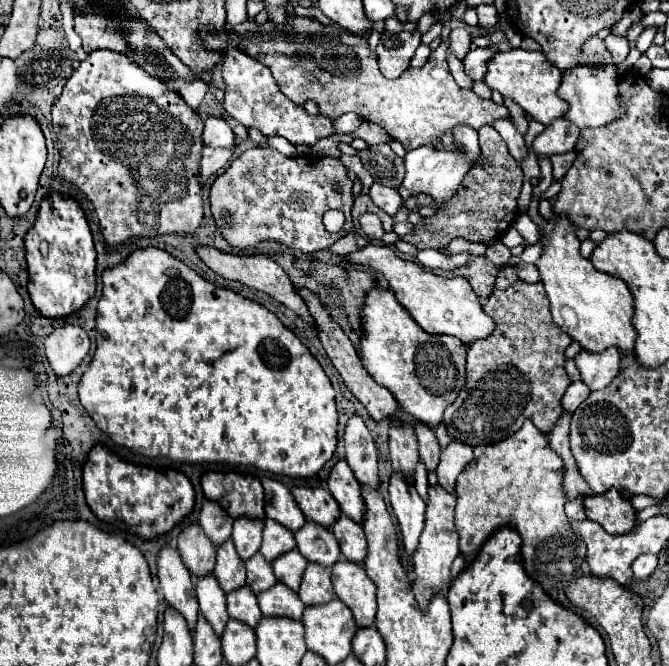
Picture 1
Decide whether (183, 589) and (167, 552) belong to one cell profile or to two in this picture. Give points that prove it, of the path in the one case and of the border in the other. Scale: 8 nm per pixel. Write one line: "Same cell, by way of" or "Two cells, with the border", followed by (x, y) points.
Same cell, by way of (176, 571)

